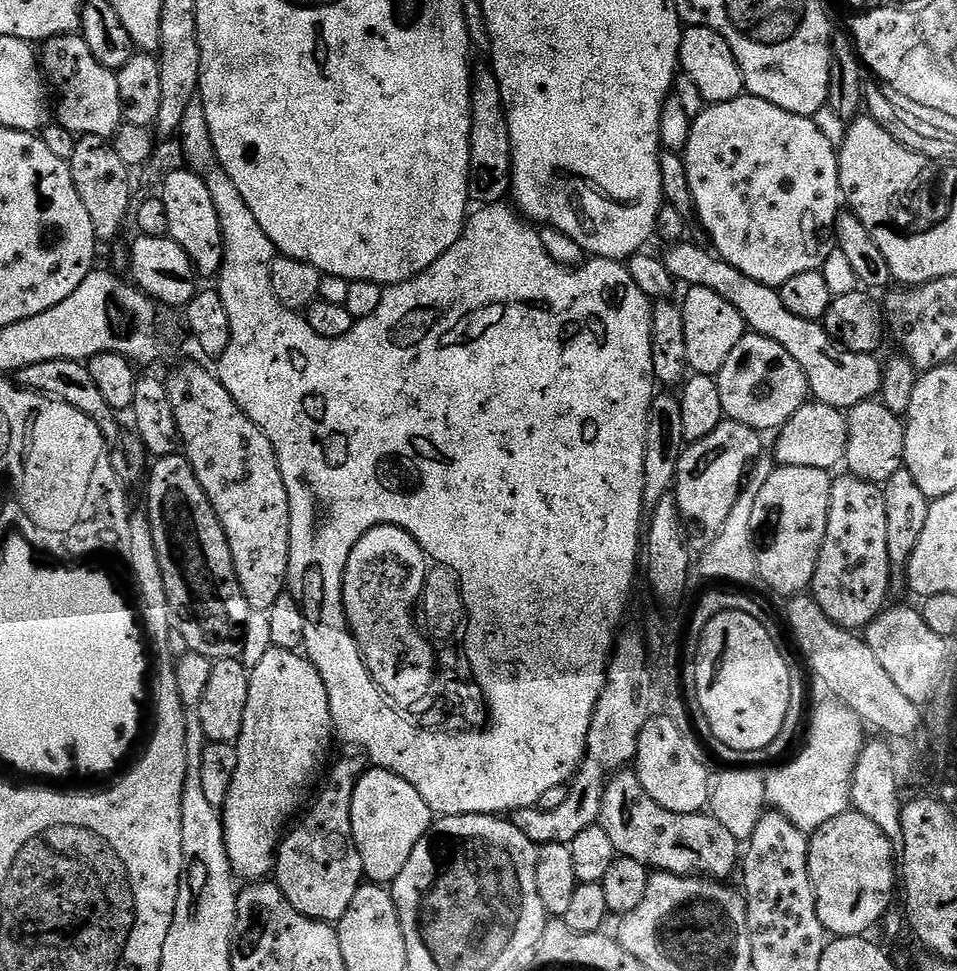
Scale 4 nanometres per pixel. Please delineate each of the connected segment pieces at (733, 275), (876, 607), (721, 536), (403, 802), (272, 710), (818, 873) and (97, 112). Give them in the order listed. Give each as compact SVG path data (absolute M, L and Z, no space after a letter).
M673 243L669 247L672 249L663 253L664 265L670 270L672 279L684 286L709 288L714 290L714 294L722 294L722 298L726 298L726 302L730 302L730 306L742 314L745 325L753 333L778 342L798 362L805 372L809 393L819 403L847 410L881 395L884 369L881 361L876 361L875 355L856 353L845 348L827 332L823 323L790 314L777 289L754 282L754 278L746 278L742 270L734 270L734 266L721 260L707 247L699 248L696 244L688 243Z
M851 474L843 475L837 475L832 482L826 538L818 554L810 595L832 622L847 632L859 633L885 611L894 569L886 550L886 498L883 487Z
M762 454L752 465L747 480L741 489L738 502L732 508L732 513L726 520L726 526L709 543L711 544L702 560L702 572L710 578L722 578L732 582L748 582L757 577L757 558L755 536L751 525L751 515L754 514L755 499L762 490L766 479L770 478L776 467L775 457Z
M372 766L361 771L354 786L350 822L365 877L371 883L388 886L402 874L402 866L410 862L414 846L418 846L434 823L434 813L406 778L398 778L398 774L390 770Z
M271 647L262 662L250 671L250 698L246 698L246 718L242 718L242 734L235 742L238 770L234 770L234 782L230 782L230 794L222 809L226 854L232 863L233 873L241 881L263 881L267 877L264 875L267 872L269 875L275 869L278 841L289 827L288 819L292 815L295 817L305 807L312 779L323 766L332 744L334 733L330 718L330 698L326 698L322 674L318 674L307 655Z
M855 810L830 818L830 822L811 833L808 869L818 906L818 922L822 922L825 933L836 938L864 936L889 915L888 903L892 891L898 888L898 864L892 861L892 844L870 818Z
M83 35L55 36L43 41L38 48L39 65L43 77L54 97L54 120L77 137L98 135L107 138L115 137L124 119L122 114L122 98L118 94L118 78L113 69L102 66L94 54L90 54L90 46L86 46Z

